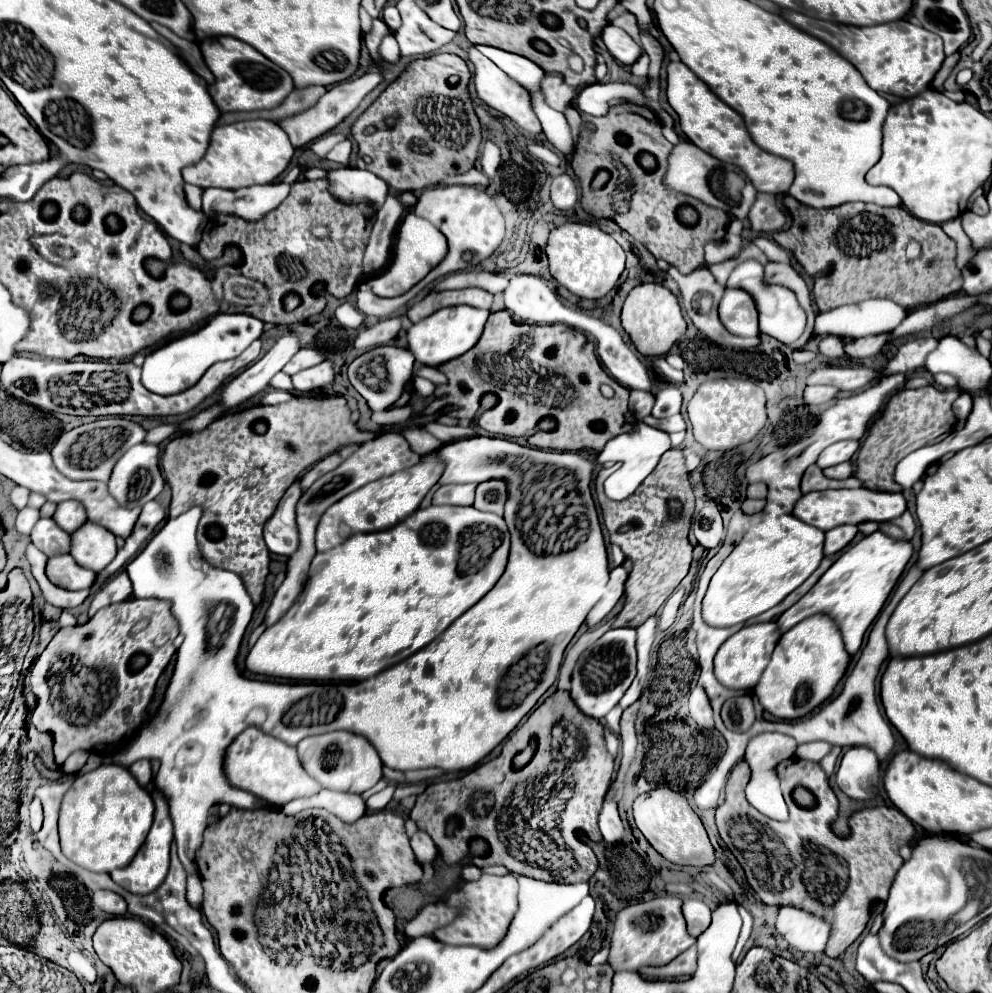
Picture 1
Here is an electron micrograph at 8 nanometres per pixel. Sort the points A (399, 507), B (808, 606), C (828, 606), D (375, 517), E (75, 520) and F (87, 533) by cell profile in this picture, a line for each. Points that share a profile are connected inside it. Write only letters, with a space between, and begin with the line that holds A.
A D
B C
E
F

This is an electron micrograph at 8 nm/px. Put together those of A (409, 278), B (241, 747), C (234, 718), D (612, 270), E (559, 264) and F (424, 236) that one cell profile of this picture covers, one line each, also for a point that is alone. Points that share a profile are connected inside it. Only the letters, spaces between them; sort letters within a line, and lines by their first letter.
A F
B
C
D E

